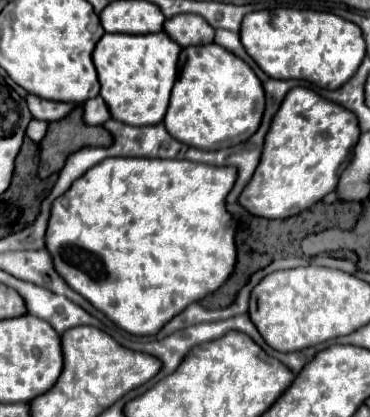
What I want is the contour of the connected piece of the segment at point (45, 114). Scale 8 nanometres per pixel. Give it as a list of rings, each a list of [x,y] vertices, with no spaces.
[[[27,95],[25,97],[27,101],[27,107],[33,115],[33,119],[41,119],[41,121],[59,121],[63,119],[73,107],[75,103],[57,103],[57,101],[47,101],[47,99],[41,99],[37,95]]]

